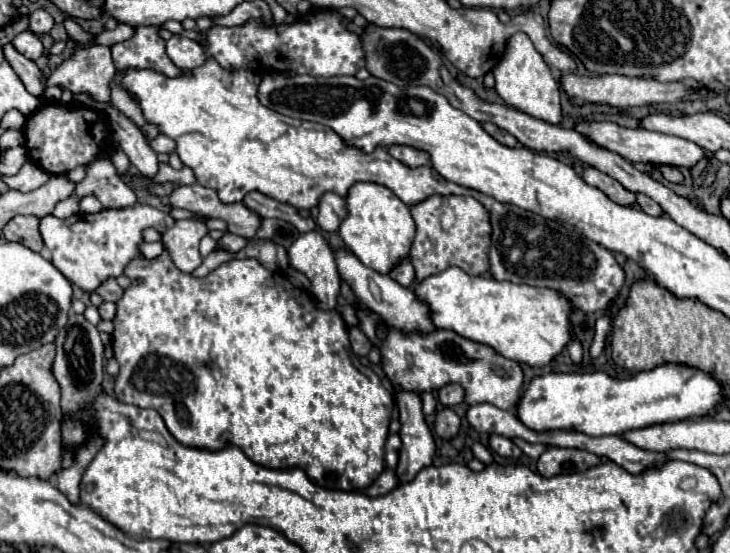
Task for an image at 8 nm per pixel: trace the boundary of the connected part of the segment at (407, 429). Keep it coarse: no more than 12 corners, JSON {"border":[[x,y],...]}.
{"border":[[392,394],[402,438],[396,476],[432,464],[436,444],[418,394]]}

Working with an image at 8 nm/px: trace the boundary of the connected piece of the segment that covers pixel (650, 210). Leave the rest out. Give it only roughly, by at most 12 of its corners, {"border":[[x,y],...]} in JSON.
{"border":[[638,194],[640,208],[650,216],[662,216],[662,206],[652,198]]}

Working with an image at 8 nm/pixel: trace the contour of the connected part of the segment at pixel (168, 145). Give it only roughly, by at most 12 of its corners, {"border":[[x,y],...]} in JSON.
{"border":[[160,134],[150,144],[156,152],[170,154],[176,142]]}

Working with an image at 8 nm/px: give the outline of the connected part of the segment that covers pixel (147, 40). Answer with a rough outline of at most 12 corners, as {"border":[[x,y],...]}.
{"border":[[134,26],[134,36],[112,46],[124,70],[184,74],[166,54],[162,26]]}

